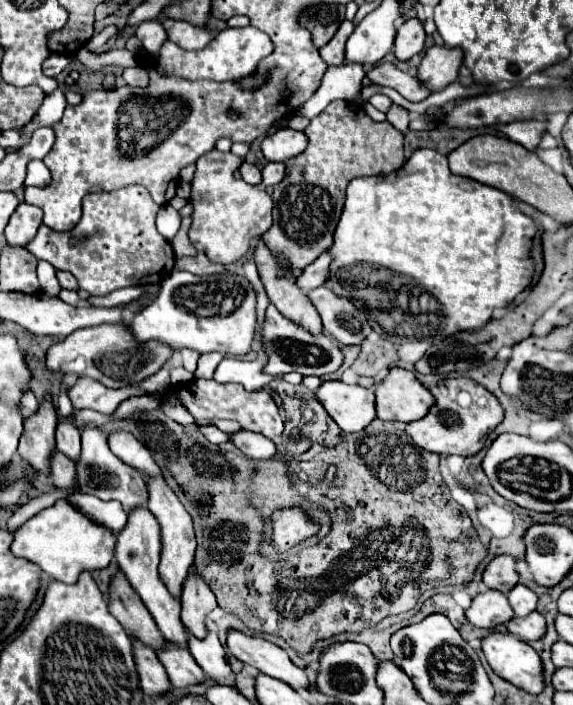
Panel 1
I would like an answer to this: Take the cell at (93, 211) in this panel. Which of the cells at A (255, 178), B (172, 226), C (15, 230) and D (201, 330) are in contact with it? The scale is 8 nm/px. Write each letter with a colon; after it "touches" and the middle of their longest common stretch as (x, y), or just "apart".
A: apart
B: touches (158, 229)
C: touches (33, 236)
D: touches (167, 276)

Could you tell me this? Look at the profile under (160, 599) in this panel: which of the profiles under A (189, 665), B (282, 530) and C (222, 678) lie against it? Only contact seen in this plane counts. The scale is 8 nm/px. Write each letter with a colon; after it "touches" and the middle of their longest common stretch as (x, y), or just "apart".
A: touches (174, 645)
B: apart
C: touches (188, 640)

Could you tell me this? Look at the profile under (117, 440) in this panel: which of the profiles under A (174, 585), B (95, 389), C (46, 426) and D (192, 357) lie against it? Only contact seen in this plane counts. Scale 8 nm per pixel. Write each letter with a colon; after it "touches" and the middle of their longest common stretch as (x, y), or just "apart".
A: touches (152, 475)
B: apart
C: apart
D: apart

